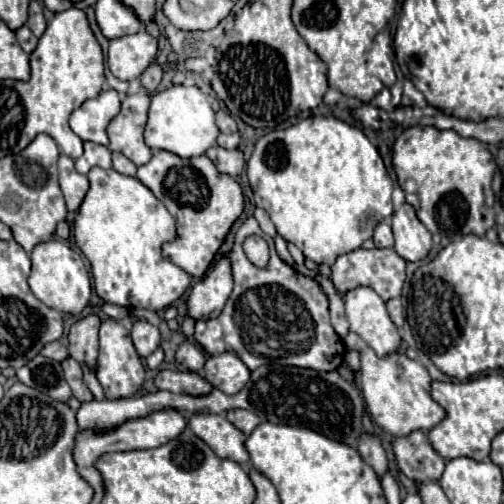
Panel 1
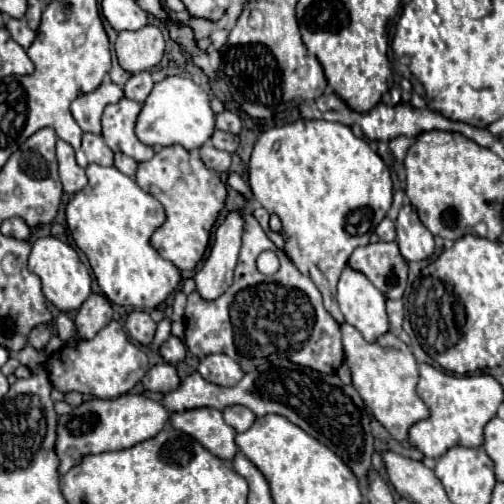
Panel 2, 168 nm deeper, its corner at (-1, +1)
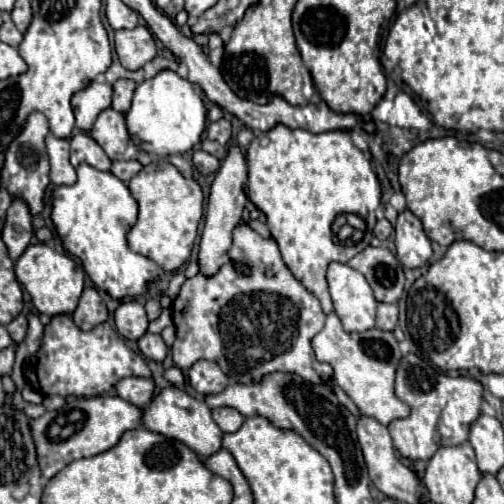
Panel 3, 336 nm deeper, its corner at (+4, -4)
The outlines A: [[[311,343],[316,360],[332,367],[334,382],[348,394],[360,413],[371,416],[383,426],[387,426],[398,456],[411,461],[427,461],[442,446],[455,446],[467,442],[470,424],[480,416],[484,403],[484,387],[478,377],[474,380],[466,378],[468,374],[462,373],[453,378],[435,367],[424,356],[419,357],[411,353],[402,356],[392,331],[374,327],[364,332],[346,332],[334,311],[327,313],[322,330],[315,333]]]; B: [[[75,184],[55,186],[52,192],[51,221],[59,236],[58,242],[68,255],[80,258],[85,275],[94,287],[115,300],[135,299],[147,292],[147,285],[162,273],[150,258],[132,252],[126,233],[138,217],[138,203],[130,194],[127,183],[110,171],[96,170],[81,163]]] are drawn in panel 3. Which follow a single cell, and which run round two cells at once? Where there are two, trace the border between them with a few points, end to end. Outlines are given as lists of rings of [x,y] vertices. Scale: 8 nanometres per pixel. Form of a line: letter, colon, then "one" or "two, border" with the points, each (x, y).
A: two, border (402, 356), (395, 368), (394, 393), (408, 406), (409, 413), (393, 419), (387, 427)
B: one

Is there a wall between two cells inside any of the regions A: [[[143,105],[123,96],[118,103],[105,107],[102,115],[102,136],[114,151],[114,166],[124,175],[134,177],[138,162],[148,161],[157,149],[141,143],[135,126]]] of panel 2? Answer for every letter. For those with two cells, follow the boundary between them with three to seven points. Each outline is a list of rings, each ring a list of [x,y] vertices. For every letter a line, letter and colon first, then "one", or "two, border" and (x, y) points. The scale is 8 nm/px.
A: two, border (114, 152), (120, 151), (138, 161)

